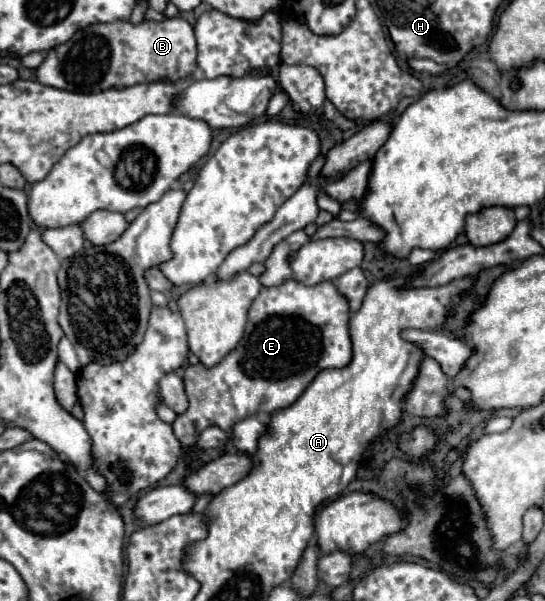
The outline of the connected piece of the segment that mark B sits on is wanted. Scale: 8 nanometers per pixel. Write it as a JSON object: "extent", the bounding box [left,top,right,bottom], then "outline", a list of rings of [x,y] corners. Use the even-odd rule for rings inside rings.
{"extent":[36,16,194,94],"outline":[[[176,16],[164,18],[160,22],[142,20],[140,24],[132,24],[128,20],[116,20],[110,24],[92,24],[90,28],[82,28],[66,44],[60,44],[46,54],[44,62],[36,68],[36,78],[40,84],[66,90],[70,76],[72,92],[92,94],[108,88],[126,88],[162,78],[182,80],[192,76],[194,70],[194,28],[184,18]]]}

